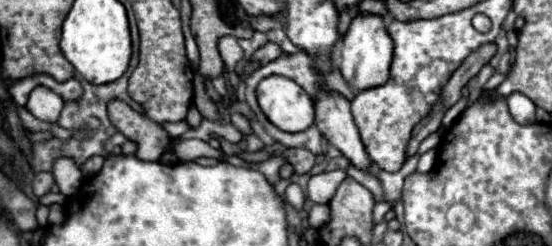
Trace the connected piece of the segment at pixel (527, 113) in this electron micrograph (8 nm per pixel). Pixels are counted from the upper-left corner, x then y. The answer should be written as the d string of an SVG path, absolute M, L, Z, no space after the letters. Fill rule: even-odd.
M513 93L507 97L507 105L509 105L509 113L511 117L519 123L519 125L527 125L535 121L535 103L525 97L523 93Z

